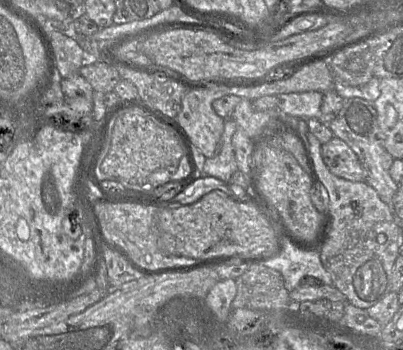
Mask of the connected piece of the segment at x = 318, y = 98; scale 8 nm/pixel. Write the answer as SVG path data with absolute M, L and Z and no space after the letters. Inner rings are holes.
M316 91L276 95L282 117L287 119L319 118L323 94Z

